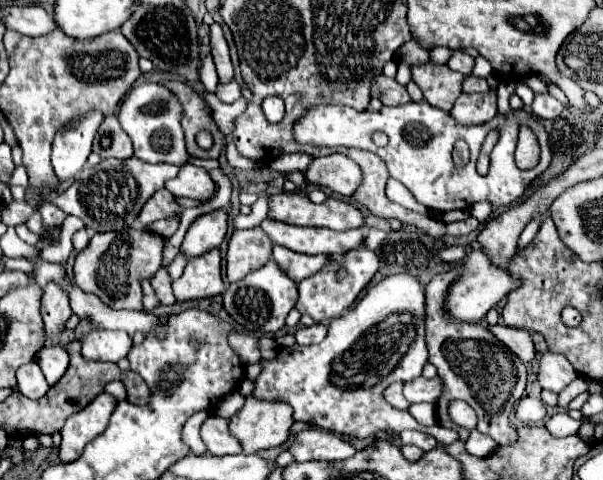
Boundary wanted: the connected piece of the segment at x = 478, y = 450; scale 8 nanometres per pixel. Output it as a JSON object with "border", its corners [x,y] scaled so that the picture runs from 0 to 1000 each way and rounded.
{"border":[[[783,896],[779,913],[773,917],[773,933],[779,938],[779,946],[799,954],[799,950],[813,950],[826,929],[823,929],[823,921],[816,913],[809,913],[809,908]]]}

